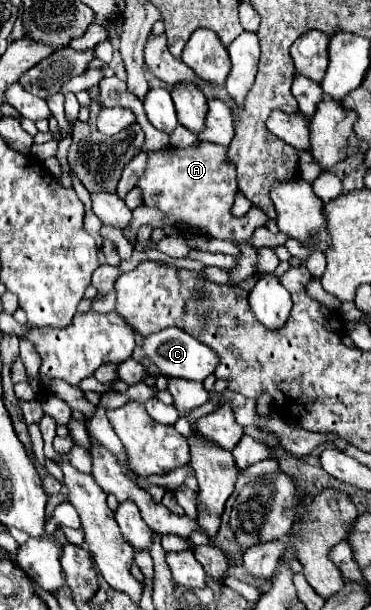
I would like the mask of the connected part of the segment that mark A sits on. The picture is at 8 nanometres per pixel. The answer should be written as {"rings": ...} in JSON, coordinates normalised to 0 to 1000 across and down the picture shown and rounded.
{"rings":[[[539,233],[539,236],[496,243],[496,246],[491,243],[426,246],[420,252],[399,252],[394,279],[377,289],[367,305],[383,311],[383,325],[388,325],[394,338],[415,338],[415,341],[426,341],[442,351],[469,354],[485,364],[485,370],[507,370],[507,377],[518,377],[518,380],[534,377],[534,384],[555,387],[555,390],[593,390],[593,393],[625,397],[647,410],[647,420],[636,420],[636,436],[615,443],[615,449],[620,449],[615,469],[642,469],[647,462],[658,462],[658,459],[668,459],[674,452],[690,449],[695,410],[679,403],[674,390],[679,390],[679,380],[695,370],[712,370],[722,364],[722,354],[712,348],[690,344],[690,341],[674,344],[652,357],[636,357],[636,354],[620,351],[620,341],[631,334],[631,321],[636,321],[636,305],[642,302],[636,302],[636,272],[609,262],[609,246],[615,243],[588,239],[588,236],[566,236],[566,233]]]}

